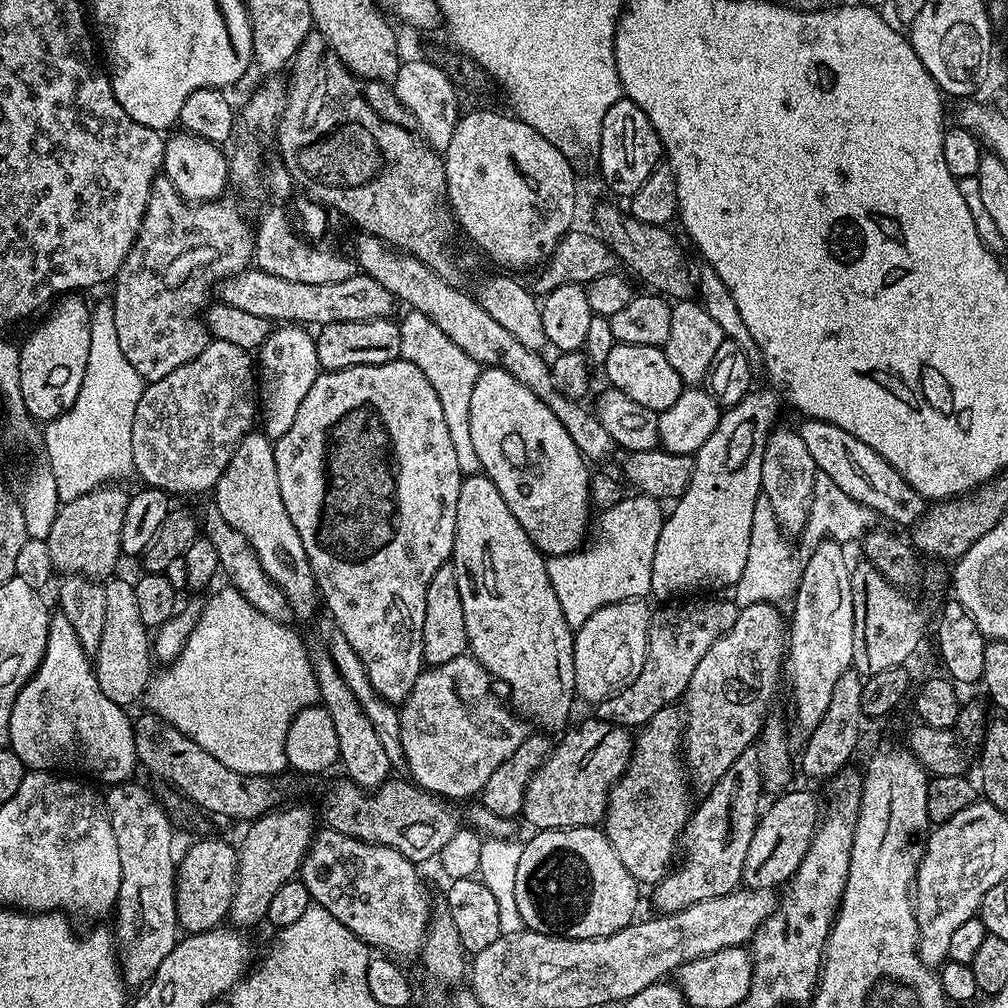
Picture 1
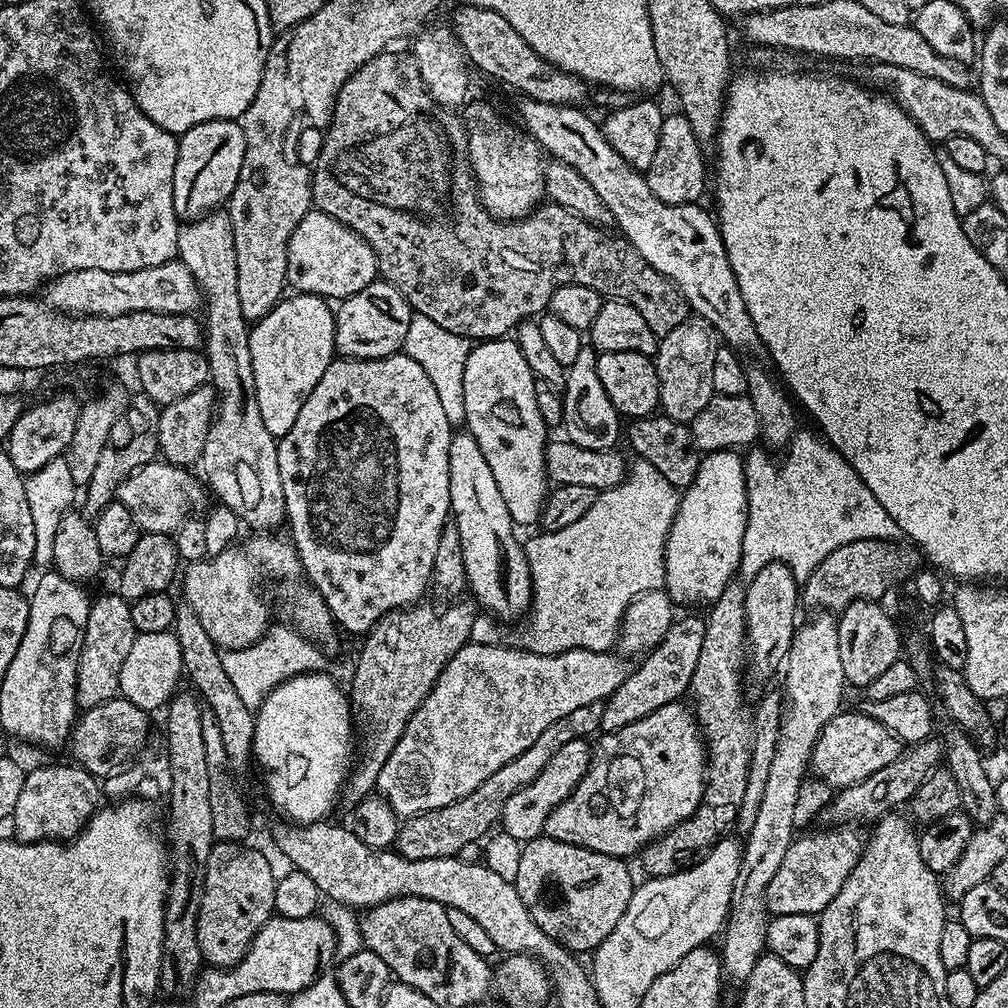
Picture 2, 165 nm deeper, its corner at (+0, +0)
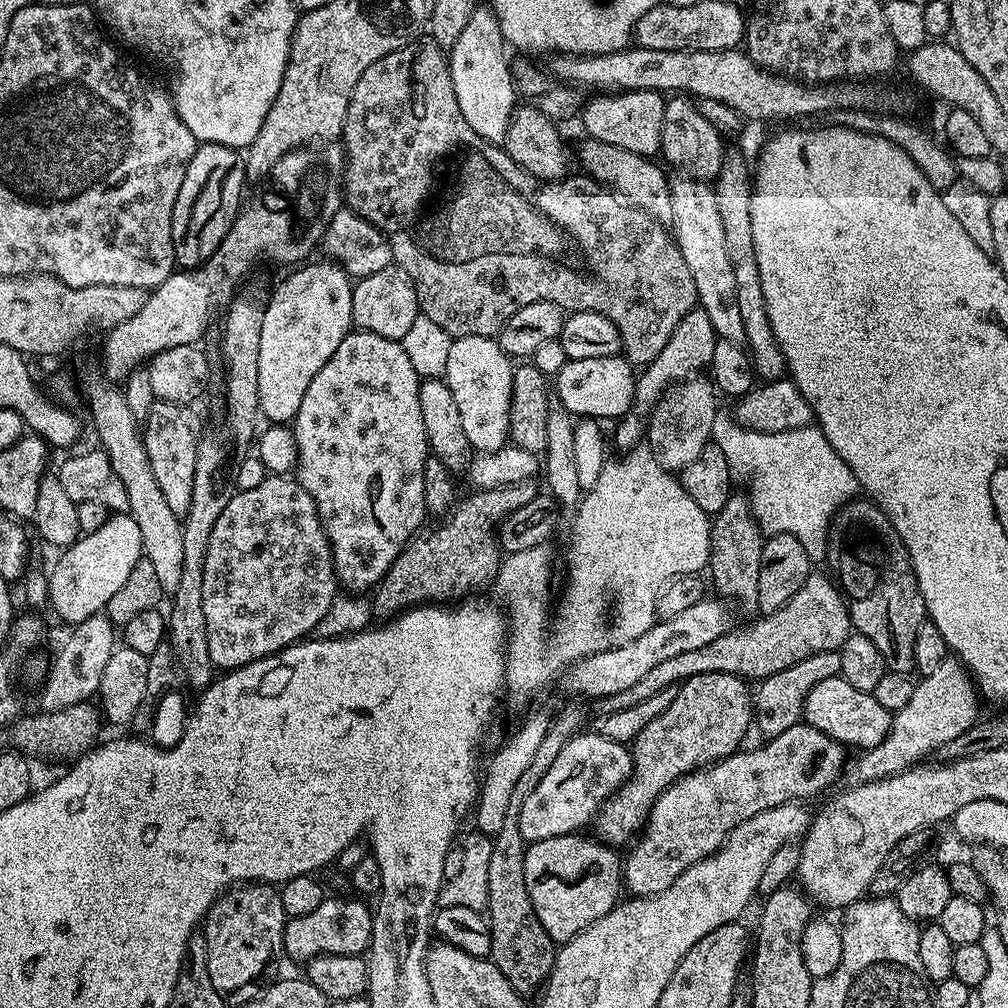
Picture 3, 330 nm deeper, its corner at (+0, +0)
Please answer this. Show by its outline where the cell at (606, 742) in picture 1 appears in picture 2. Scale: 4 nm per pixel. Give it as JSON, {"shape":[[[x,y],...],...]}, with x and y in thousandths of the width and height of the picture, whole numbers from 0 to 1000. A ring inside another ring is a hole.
{"shape":[[[662,698],[657,700],[657,704],[649,704],[649,708],[633,716],[625,716],[625,720],[617,720],[617,724],[598,727],[590,735],[592,738],[587,742],[585,760],[577,776],[573,776],[565,792],[559,794],[548,805],[546,812],[542,812],[539,828],[554,835],[565,835],[565,839],[589,843],[593,847],[624,851],[630,845],[631,848],[638,846],[643,837],[648,837],[653,830],[686,812],[698,791],[702,748],[688,703],[680,698]]]}

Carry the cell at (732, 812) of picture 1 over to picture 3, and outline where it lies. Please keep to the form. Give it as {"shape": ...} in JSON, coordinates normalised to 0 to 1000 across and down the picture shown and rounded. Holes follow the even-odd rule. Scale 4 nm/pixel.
{"shape":[[[832,646],[813,647],[804,653],[796,653],[796,657],[788,657],[770,669],[764,669],[759,675],[753,676],[748,683],[748,718],[758,732],[765,732],[784,724],[784,720],[795,717],[798,709],[798,693],[800,688],[812,677],[824,671],[833,670]]]}

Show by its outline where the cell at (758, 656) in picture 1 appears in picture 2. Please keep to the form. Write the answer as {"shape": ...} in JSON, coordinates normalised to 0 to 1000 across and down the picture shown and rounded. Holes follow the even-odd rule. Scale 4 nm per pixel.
{"shape":[[[761,560],[748,569],[748,573],[741,576],[738,584],[740,589],[740,625],[742,626],[741,638],[744,640],[744,667],[754,675],[762,675],[766,670],[775,666],[776,660],[782,654],[782,646],[786,634],[790,631],[792,614],[790,615],[790,602],[795,602],[796,587],[792,576],[786,566],[778,560]]]}

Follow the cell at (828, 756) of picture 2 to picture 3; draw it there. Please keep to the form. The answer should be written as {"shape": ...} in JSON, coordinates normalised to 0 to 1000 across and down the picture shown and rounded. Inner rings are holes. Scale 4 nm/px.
{"shape":[[[797,716],[784,720],[784,724],[765,731],[759,738],[762,738],[759,742],[750,742],[747,746],[732,744],[709,758],[700,758],[689,766],[683,766],[653,791],[630,830],[631,838],[617,853],[617,877],[622,884],[623,881],[627,884],[628,890],[649,889],[664,881],[681,863],[708,848],[722,828],[736,819],[736,815],[748,812],[748,808],[756,808],[756,804],[768,800],[798,796],[801,790],[812,789],[820,780],[821,773],[836,760],[839,747],[838,739]]]}

